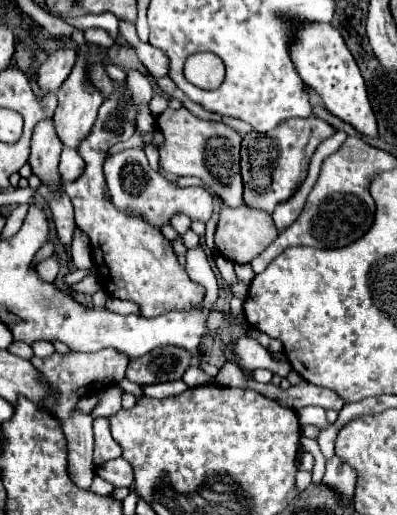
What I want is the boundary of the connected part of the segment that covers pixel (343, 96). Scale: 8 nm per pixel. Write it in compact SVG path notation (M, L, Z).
M309 23L297 29L297 41L291 45L291 59L301 75L301 79L321 97L323 107L339 117L341 121L353 125L361 135L377 137L377 119L371 109L365 81L359 67L349 53L339 31L329 23Z

